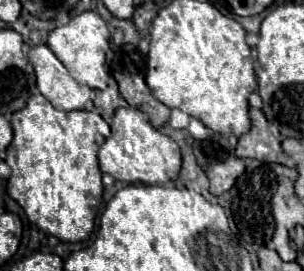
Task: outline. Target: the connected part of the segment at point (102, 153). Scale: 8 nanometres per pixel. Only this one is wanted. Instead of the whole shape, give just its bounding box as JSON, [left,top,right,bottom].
[99,108,181,184]

